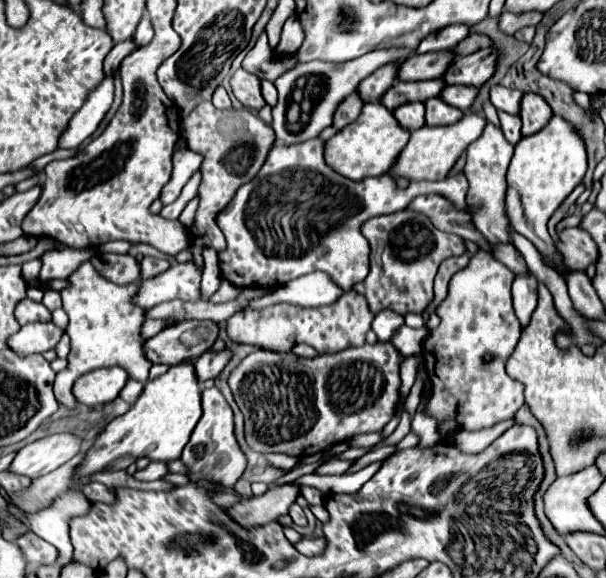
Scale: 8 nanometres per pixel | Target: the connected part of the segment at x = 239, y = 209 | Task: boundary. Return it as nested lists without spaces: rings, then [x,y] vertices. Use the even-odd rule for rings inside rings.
[[[312,139],[300,143],[298,147],[274,145],[260,173],[236,191],[234,199],[230,201],[230,207],[226,207],[226,211],[222,211],[220,215],[220,229],[224,231],[228,243],[226,249],[218,253],[220,273],[226,281],[230,281],[236,287],[276,287],[296,277],[308,275],[312,271],[322,271],[346,293],[368,275],[370,245],[360,231],[360,227],[368,219],[376,215],[402,211],[410,205],[410,201],[416,195],[424,193],[446,195],[458,209],[466,211],[466,187],[468,183],[464,173],[450,175],[442,181],[410,181],[406,189],[396,187],[396,179],[392,175],[350,181],[326,165],[322,139]]]

